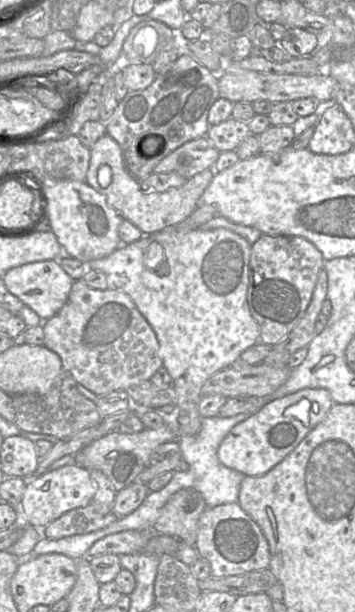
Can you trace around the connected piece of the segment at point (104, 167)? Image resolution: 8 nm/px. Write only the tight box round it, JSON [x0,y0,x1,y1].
[85,134,213,235]

